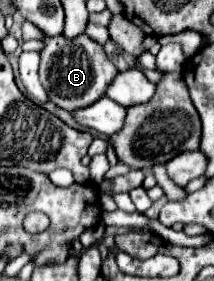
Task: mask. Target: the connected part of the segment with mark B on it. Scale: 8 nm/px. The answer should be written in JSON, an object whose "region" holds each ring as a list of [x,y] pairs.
{"region":[[[25,21],[23,25],[23,41],[25,39],[43,39],[45,49],[41,51],[41,67],[39,77],[41,83],[49,95],[49,101],[53,101],[57,107],[73,111],[83,109],[85,105],[91,105],[93,101],[101,99],[105,95],[107,85],[111,85],[113,77],[117,75],[115,65],[107,59],[101,45],[91,41],[85,33],[75,37],[73,41],[65,39],[63,35],[57,37],[45,37],[37,27]]]}

